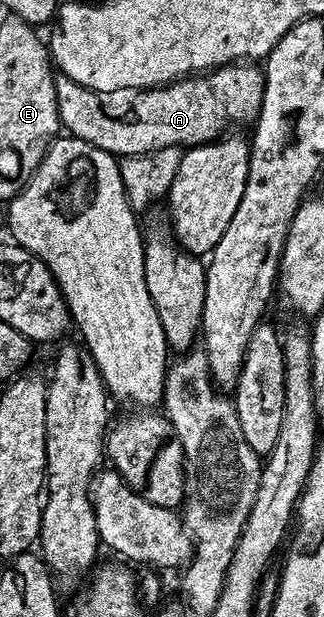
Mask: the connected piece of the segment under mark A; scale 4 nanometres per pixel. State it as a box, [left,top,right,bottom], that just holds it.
[54,61,266,157]

